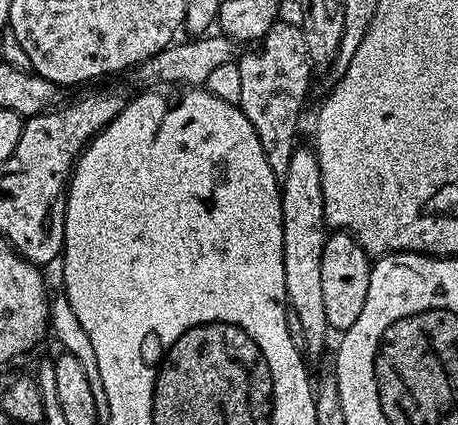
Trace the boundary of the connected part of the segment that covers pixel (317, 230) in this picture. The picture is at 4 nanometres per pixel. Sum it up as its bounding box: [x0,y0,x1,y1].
[280,145,330,355]

